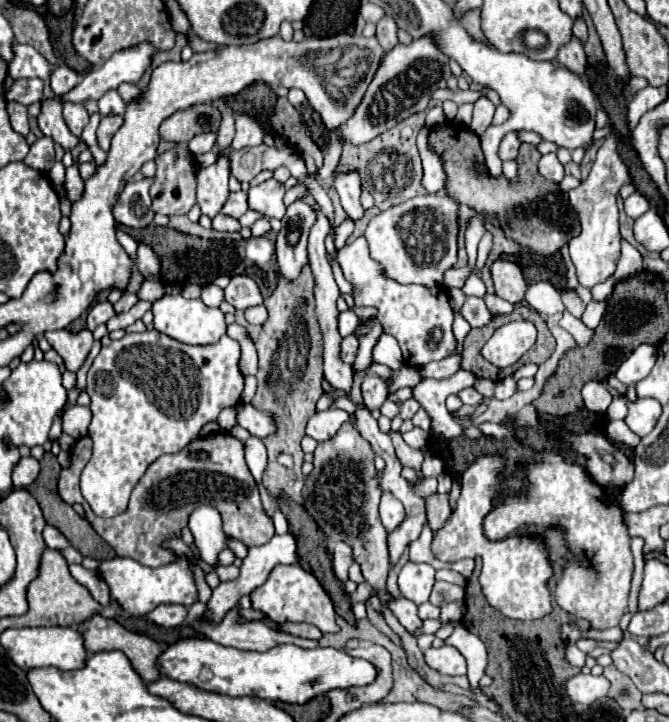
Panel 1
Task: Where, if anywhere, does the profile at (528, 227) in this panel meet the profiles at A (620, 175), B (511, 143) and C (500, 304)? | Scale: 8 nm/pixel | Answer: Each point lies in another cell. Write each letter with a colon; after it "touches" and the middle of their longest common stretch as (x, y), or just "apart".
A: touches (577, 215)
B: touches (517, 151)
C: apart

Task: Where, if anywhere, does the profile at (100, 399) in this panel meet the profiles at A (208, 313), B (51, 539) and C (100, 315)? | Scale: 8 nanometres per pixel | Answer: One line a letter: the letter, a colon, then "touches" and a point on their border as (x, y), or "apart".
A: touches (187, 343)
B: apart
C: apart

